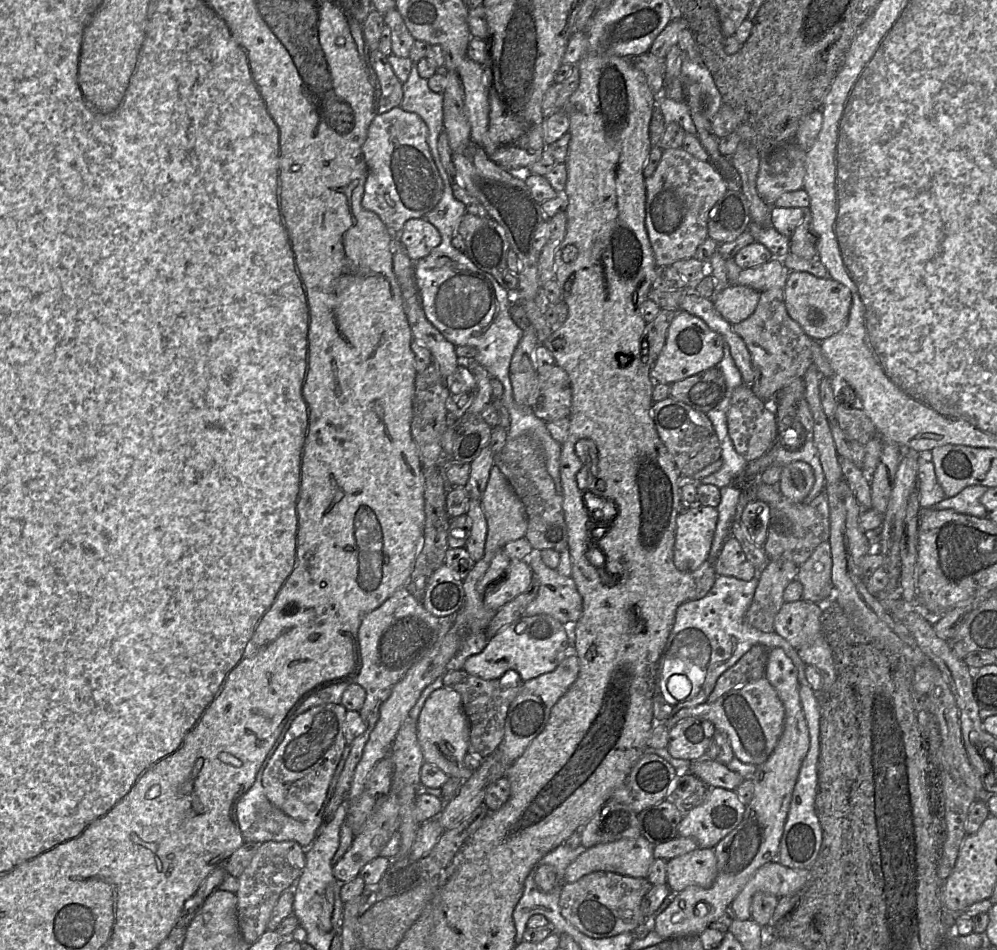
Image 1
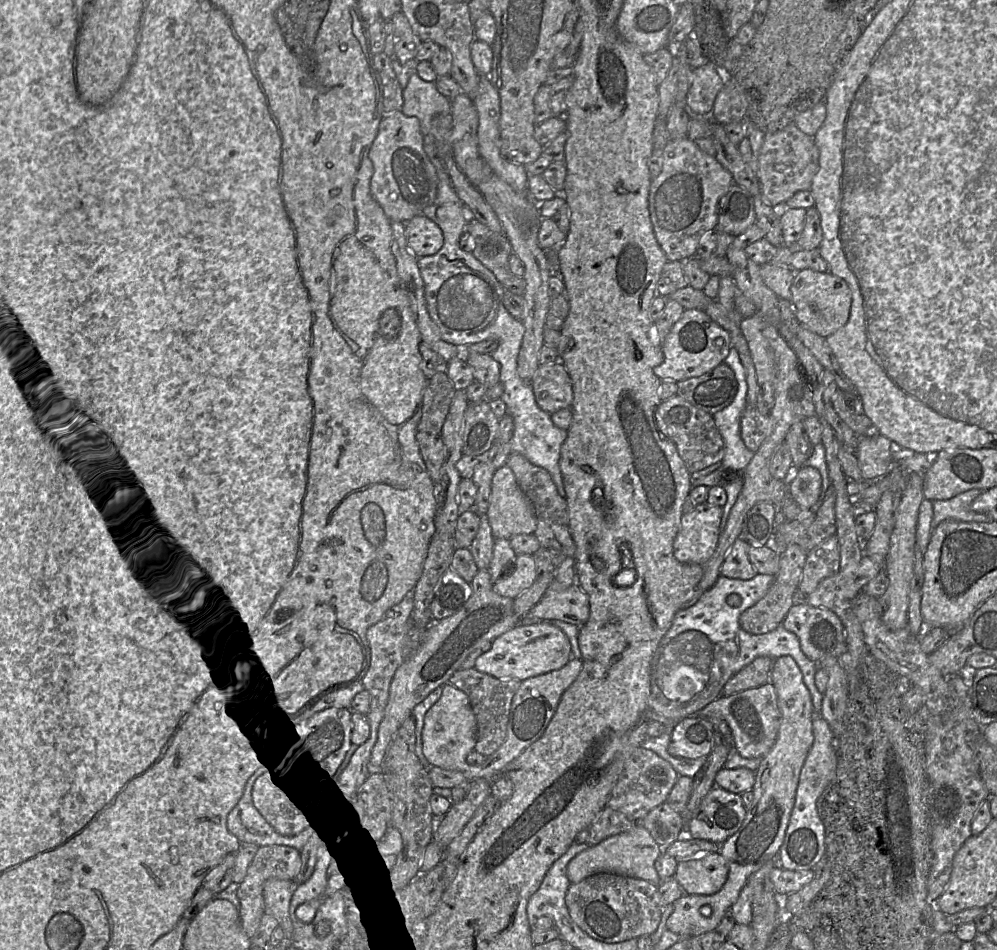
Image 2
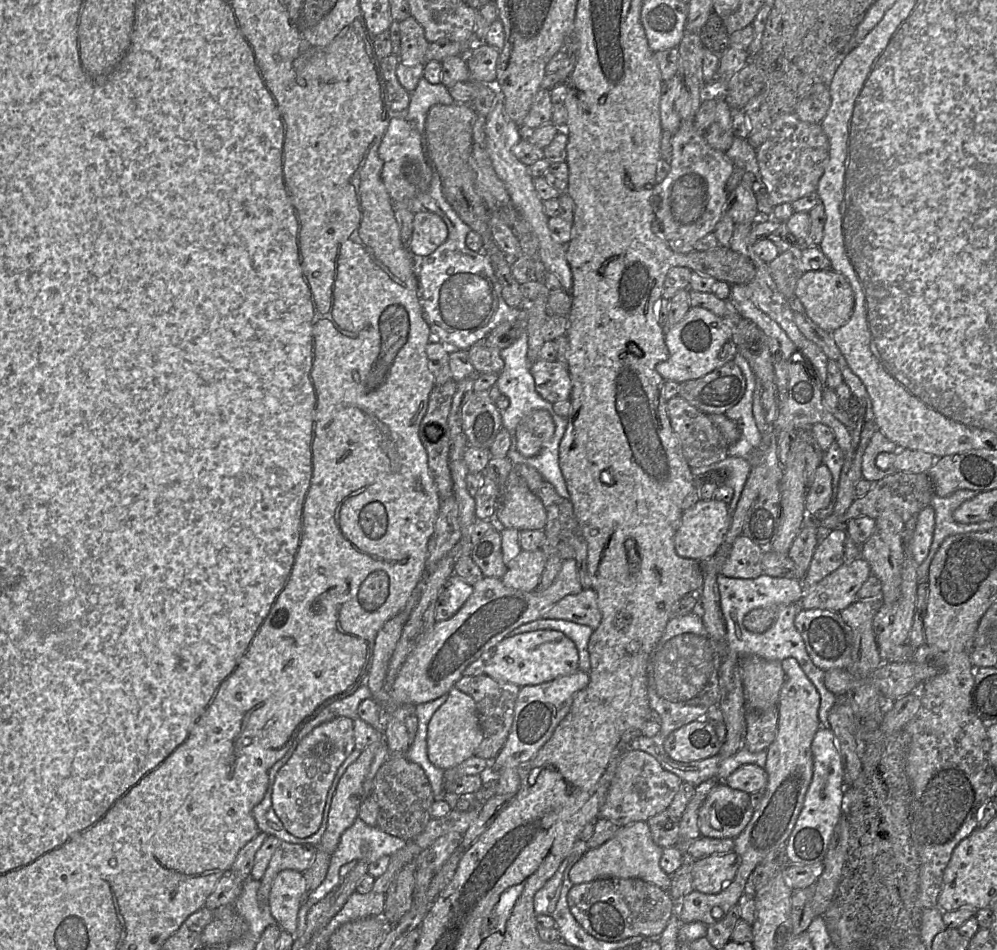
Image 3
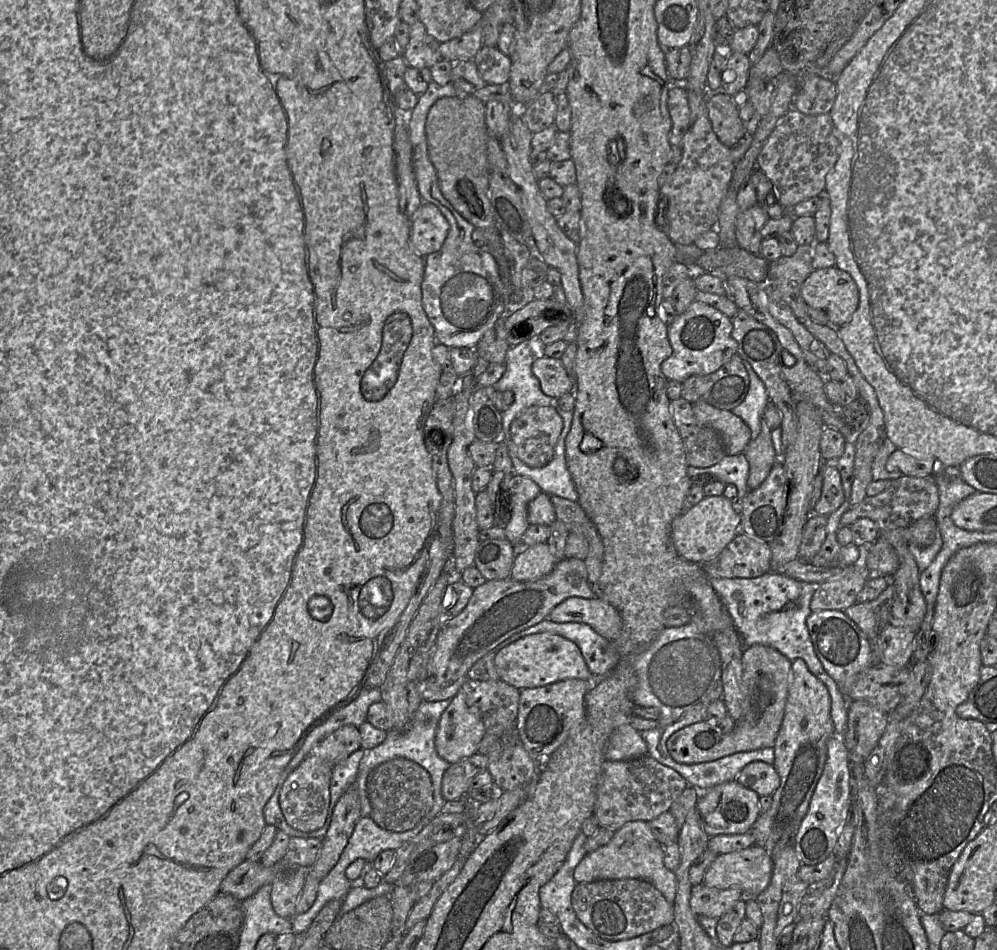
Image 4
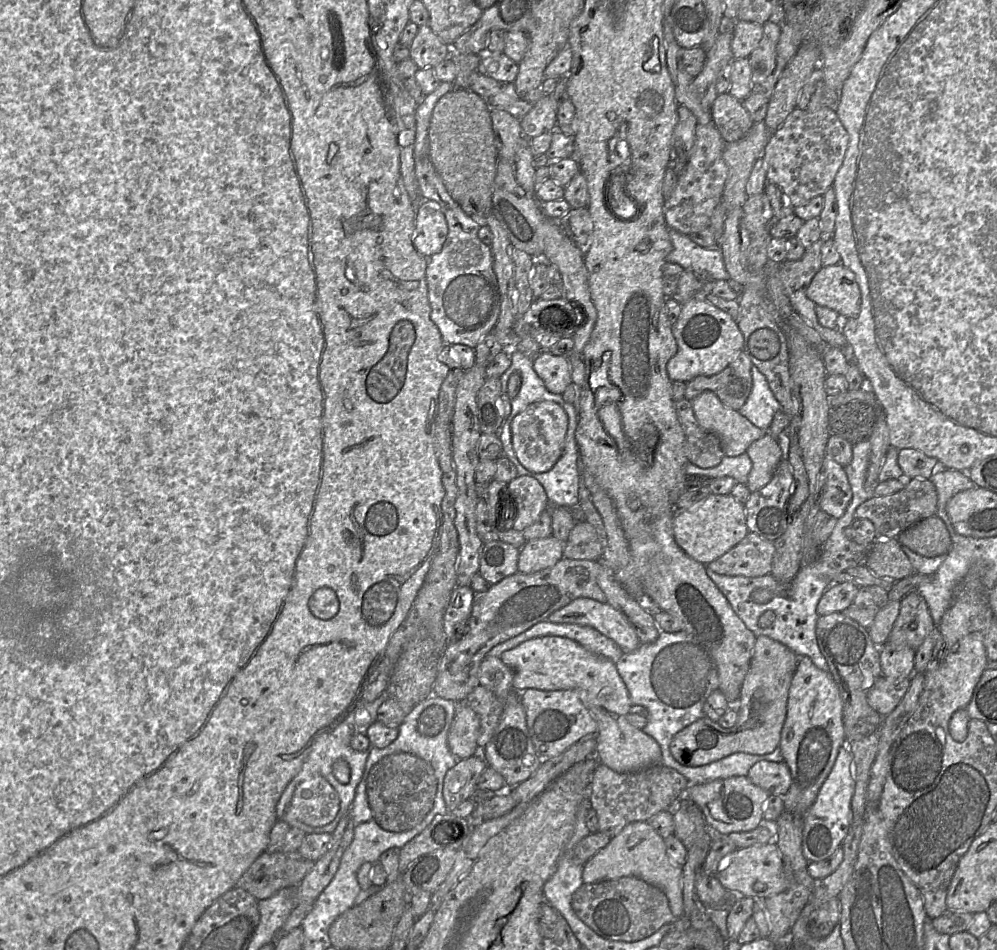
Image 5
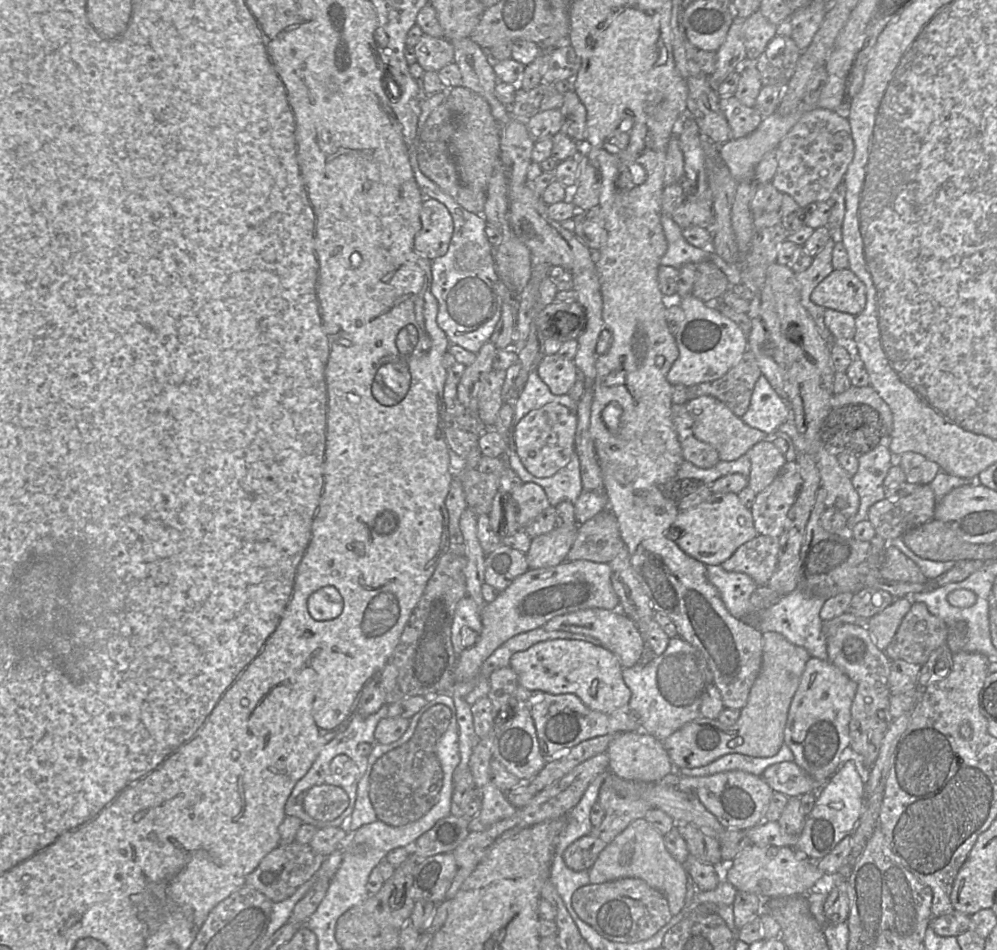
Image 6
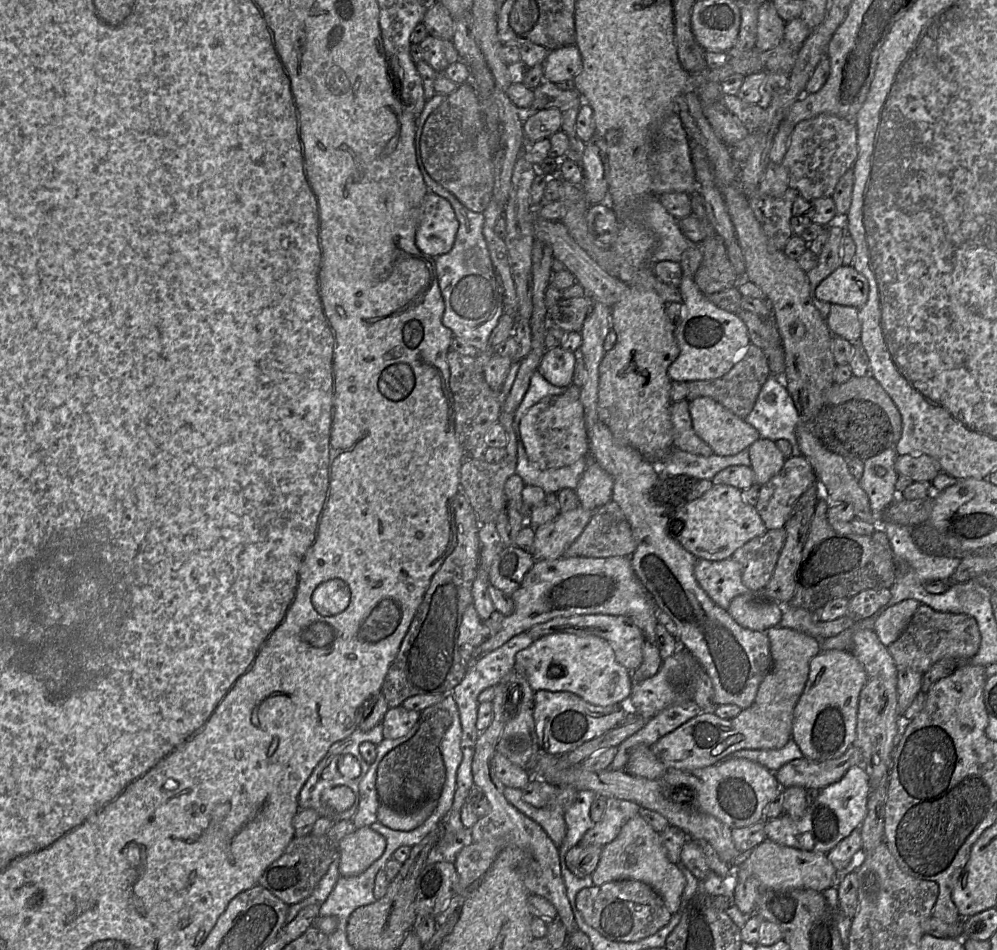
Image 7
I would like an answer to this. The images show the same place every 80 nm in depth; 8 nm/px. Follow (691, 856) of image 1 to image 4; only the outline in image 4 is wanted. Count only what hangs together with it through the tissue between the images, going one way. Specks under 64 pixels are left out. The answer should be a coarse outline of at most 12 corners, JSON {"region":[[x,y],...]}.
{"region":[[753,845],[718,854],[702,883],[756,898],[774,861]]}

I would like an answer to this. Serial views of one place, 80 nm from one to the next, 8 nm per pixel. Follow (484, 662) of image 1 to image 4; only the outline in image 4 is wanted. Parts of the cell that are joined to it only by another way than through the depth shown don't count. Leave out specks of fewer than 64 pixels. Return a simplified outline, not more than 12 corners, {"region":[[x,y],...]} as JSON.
{"region":[[549,632],[503,647],[494,664],[519,690],[598,679],[574,642]]}

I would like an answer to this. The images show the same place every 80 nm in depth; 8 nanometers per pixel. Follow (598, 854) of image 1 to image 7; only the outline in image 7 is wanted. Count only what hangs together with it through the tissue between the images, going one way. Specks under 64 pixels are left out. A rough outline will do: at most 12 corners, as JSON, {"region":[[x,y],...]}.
{"region":[[640,815],[602,847],[595,886],[625,879],[659,893],[672,915],[686,885]]}

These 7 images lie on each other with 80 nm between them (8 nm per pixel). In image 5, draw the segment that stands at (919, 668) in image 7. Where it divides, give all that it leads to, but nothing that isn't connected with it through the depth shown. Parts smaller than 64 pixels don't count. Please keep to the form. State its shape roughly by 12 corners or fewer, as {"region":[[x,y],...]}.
{"region":[[925,599],[900,600],[888,643],[916,649],[935,629]]}

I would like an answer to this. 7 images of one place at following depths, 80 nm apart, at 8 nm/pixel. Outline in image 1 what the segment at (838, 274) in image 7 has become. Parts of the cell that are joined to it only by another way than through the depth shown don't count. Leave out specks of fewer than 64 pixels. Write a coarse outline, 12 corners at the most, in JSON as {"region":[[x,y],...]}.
{"region":[[790,272],[788,315],[812,340],[847,324],[852,294],[830,277]]}

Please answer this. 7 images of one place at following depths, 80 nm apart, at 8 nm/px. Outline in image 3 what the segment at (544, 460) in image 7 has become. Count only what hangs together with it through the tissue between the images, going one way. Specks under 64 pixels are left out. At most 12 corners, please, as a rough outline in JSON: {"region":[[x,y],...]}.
{"region":[[532,410],[516,426],[516,448],[539,454],[555,424],[546,410]]}

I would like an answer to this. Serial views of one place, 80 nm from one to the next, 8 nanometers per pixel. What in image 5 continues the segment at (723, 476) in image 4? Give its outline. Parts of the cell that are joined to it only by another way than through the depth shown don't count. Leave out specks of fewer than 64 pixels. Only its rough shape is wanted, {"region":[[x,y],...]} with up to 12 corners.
{"region":[[746,453],[724,456],[712,468],[687,463],[687,477],[734,478],[746,485],[752,462]]}

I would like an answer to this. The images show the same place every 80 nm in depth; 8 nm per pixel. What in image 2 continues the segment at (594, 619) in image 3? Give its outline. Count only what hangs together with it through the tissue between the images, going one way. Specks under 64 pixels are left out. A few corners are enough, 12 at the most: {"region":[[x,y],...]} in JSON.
{"region":[[554,580],[529,616],[581,627],[589,598]]}

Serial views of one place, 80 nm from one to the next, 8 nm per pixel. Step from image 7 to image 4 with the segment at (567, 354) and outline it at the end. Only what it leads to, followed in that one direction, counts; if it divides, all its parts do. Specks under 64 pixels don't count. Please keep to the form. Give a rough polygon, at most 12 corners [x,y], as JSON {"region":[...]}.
{"region":[[538,353],[531,366],[541,391],[560,398],[573,390],[562,361]]}

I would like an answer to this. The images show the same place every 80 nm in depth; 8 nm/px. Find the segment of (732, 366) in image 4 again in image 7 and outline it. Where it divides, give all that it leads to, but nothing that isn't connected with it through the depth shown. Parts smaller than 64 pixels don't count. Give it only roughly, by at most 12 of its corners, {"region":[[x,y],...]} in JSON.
{"region":[[750,343],[721,378],[688,382],[686,399],[710,397],[744,419],[770,376]]}

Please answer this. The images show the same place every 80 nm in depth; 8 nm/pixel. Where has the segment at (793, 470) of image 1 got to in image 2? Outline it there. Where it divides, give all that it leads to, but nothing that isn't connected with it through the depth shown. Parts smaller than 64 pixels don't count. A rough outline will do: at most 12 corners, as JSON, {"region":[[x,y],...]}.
{"region":[[811,466],[794,470],[789,495],[803,510],[814,510],[822,477]]}

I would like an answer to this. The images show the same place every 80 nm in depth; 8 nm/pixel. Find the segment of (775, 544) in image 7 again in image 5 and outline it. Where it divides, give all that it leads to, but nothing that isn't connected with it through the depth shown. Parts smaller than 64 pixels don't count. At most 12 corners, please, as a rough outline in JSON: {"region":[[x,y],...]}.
{"region":[[748,533],[706,566],[720,575],[771,573],[774,542]]}

